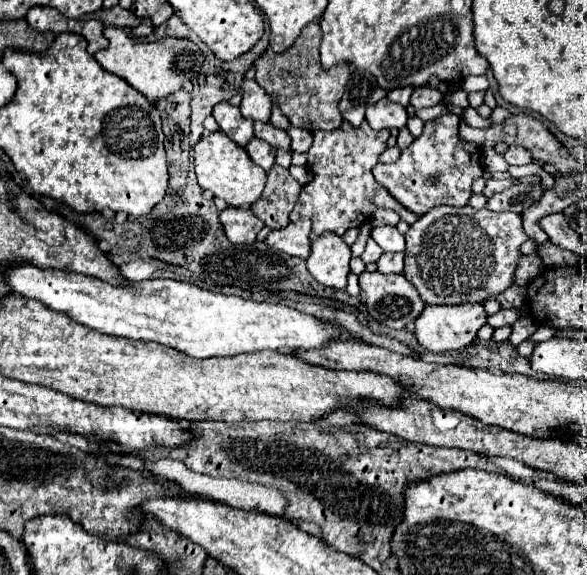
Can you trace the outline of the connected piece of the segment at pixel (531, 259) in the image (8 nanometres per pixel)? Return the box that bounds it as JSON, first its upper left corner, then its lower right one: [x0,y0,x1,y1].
[515,253,543,285]

